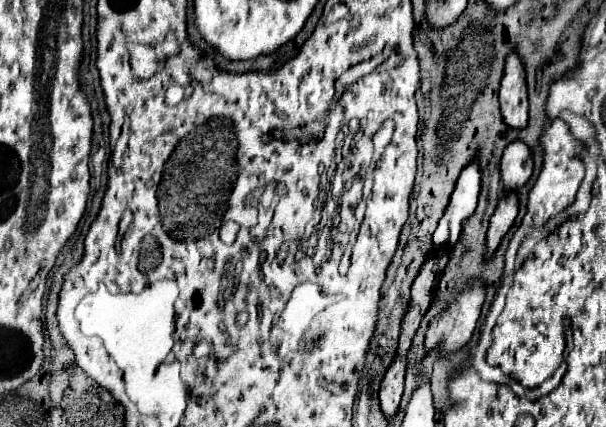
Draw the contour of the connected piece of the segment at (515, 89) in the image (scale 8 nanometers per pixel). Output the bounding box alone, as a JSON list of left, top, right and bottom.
[501,54,527,128]

